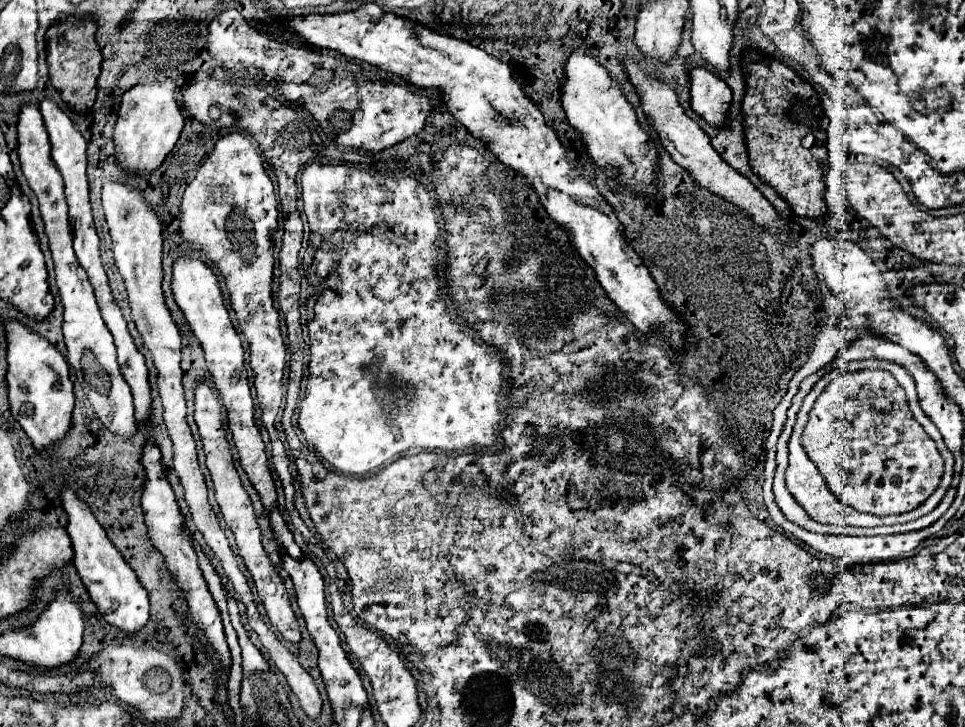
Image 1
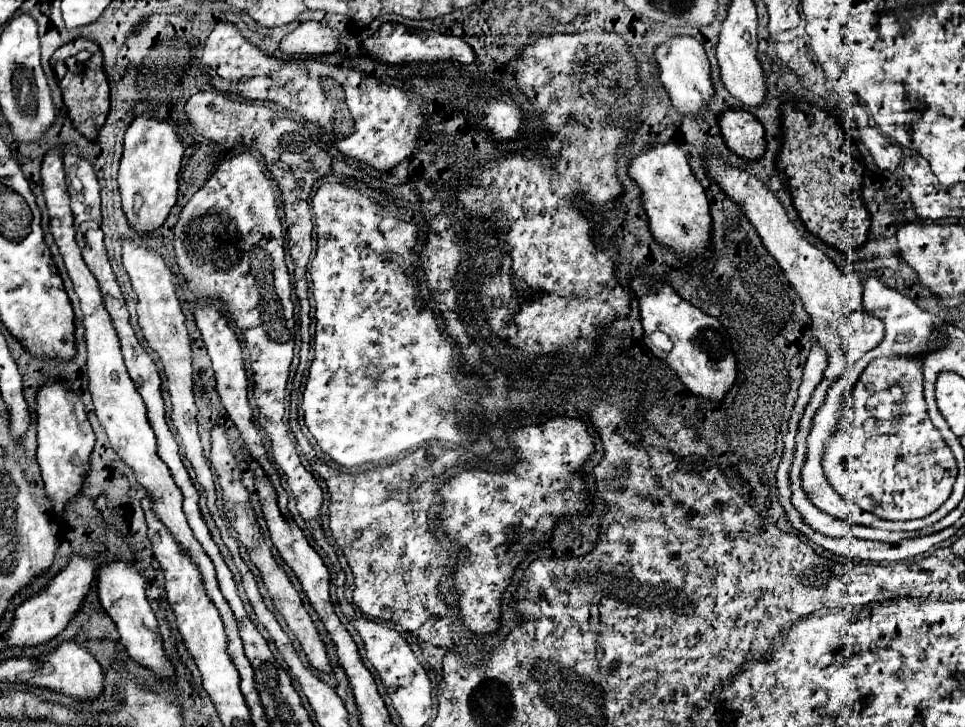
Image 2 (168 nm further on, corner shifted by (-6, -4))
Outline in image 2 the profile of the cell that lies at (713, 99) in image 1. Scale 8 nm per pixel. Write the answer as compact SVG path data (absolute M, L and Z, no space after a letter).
M728 108L718 116L718 126L722 130L726 146L746 160L762 156L764 150L764 128L746 110Z

